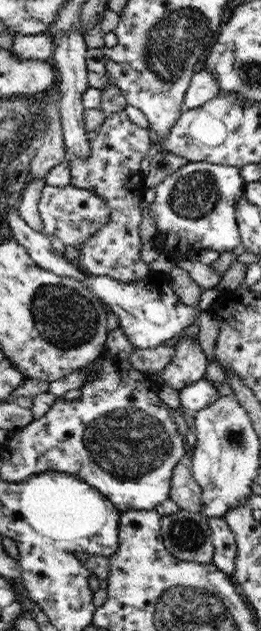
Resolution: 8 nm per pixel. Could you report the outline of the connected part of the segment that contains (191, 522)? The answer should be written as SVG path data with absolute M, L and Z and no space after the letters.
M178 509L173 514L163 516L160 529L163 531L164 546L177 558L187 559L193 563L211 563L214 546L211 538L211 528L209 528L209 517L205 514Z

